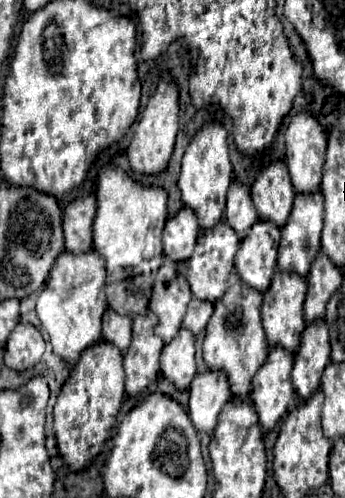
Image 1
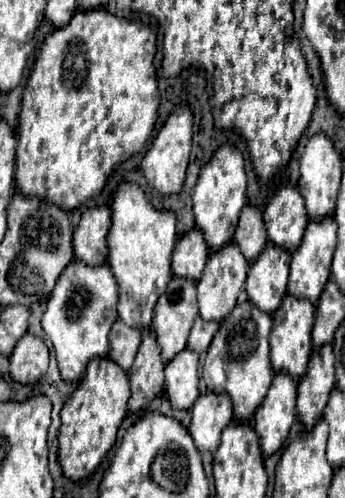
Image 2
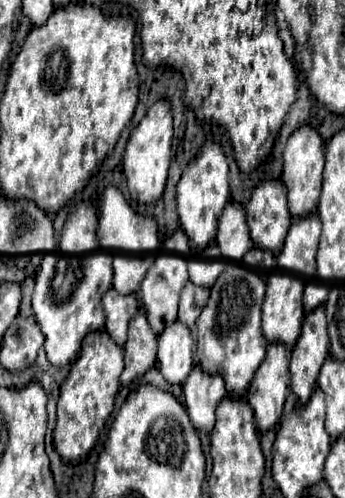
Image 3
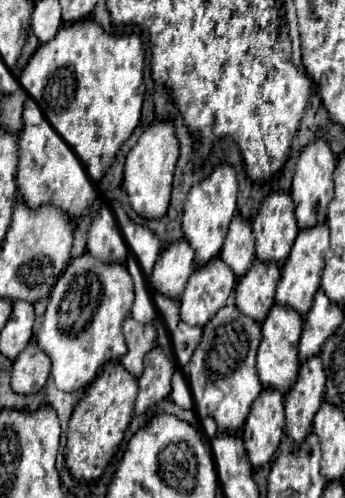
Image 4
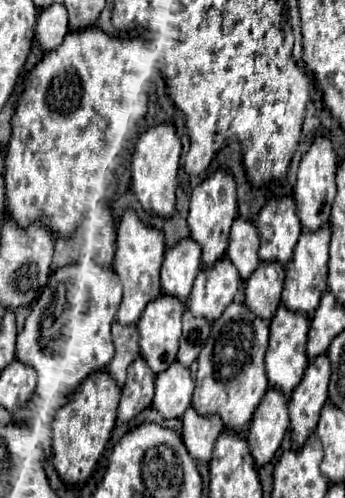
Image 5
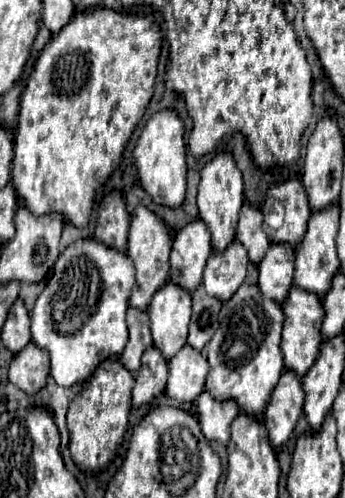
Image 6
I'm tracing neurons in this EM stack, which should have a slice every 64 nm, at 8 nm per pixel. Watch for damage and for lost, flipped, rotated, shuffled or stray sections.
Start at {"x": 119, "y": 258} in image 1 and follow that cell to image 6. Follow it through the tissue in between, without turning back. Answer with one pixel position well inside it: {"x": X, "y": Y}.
{"x": 150, "y": 242}

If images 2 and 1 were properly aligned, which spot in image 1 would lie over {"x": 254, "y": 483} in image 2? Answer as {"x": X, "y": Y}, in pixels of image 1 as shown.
{"x": 254, "y": 463}

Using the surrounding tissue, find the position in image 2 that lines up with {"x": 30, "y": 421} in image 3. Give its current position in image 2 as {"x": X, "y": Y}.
{"x": 35, "y": 437}

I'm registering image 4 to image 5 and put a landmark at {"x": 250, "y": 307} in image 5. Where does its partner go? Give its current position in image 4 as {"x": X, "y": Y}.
{"x": 243, "y": 311}

